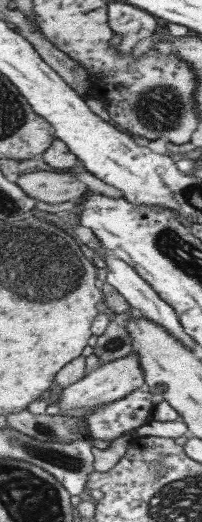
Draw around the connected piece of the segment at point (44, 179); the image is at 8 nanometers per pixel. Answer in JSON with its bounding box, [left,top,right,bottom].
[16,171,88,204]

